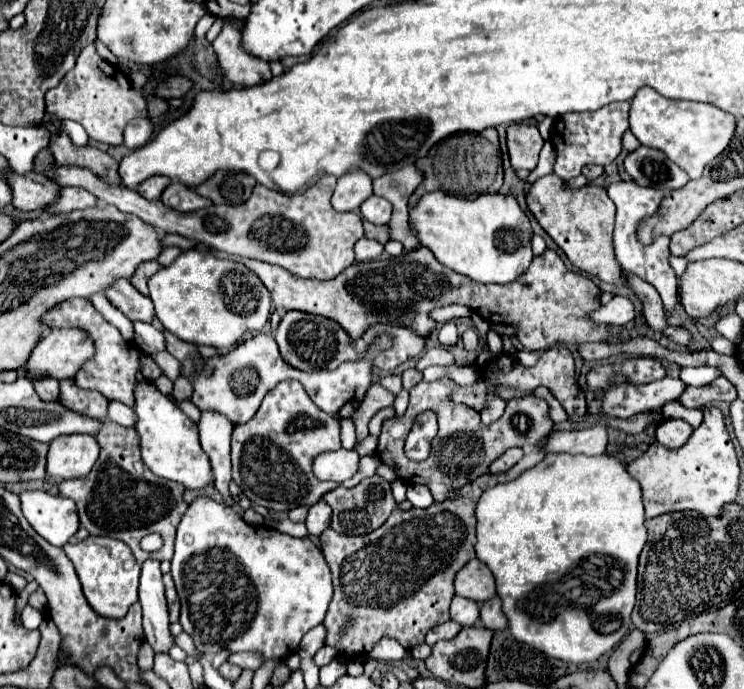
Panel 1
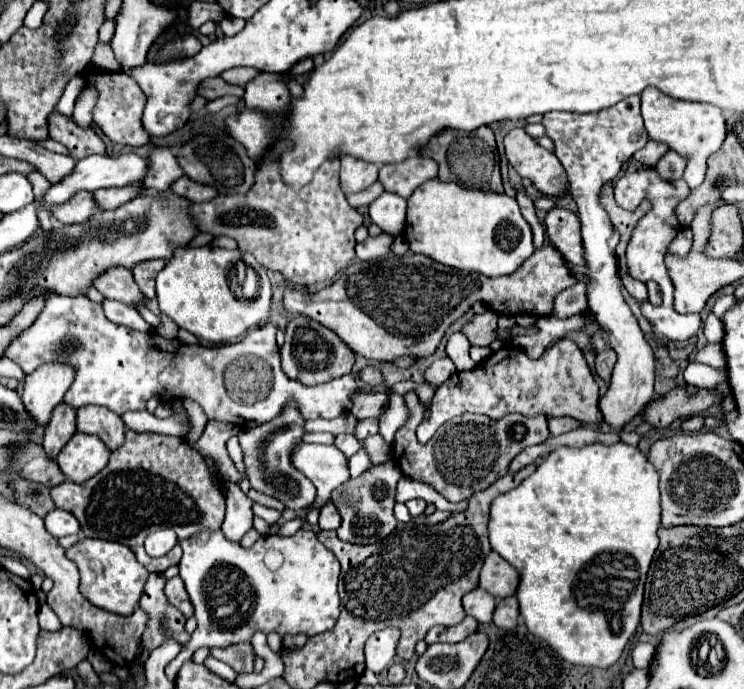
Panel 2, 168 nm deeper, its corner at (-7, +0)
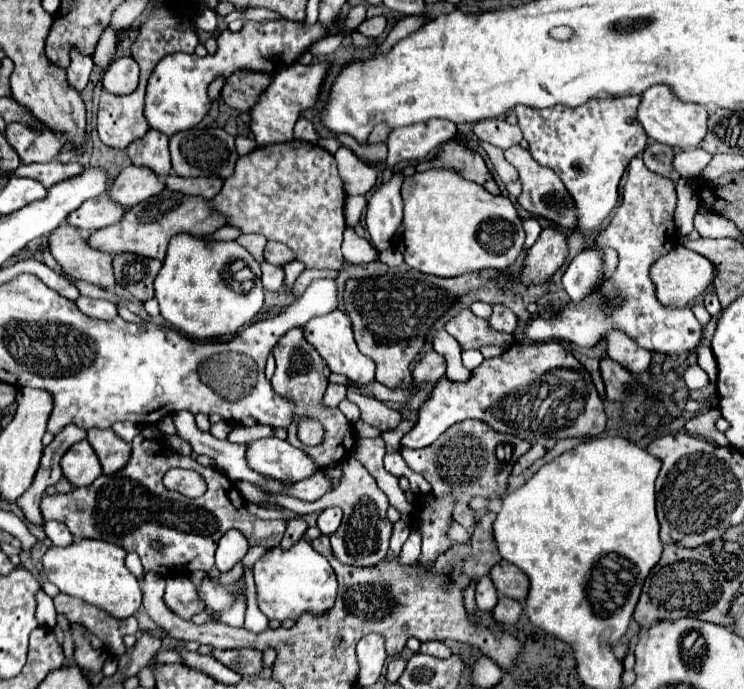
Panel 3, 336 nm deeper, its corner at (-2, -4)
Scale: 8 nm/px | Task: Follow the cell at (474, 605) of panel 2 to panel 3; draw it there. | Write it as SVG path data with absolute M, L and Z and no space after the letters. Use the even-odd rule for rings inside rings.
M483 577L483 579L477 583L475 601L477 601L477 609L483 611L483 613L491 613L493 607L497 605L497 591L495 591L493 583L489 581L489 577Z

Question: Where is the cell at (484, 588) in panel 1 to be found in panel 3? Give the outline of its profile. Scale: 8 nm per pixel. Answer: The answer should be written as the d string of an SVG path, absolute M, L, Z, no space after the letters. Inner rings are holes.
M501 559L497 565L491 567L489 577L491 577L493 585L497 587L499 595L519 599L519 601L525 599L529 581L527 581L527 575L521 569L517 569L515 565L509 565L507 561Z

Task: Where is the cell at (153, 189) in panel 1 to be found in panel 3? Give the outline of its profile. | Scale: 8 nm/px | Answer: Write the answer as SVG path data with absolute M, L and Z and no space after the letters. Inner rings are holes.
M151 129L143 139L133 141L127 147L127 153L135 167L147 167L159 177L167 177L171 173L169 137L159 131Z

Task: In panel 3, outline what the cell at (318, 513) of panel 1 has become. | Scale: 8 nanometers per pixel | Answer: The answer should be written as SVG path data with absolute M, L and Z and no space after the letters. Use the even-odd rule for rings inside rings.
M325 509L325 511L321 511L321 515L317 519L317 527L321 529L323 535L335 533L339 523L341 523L341 509Z

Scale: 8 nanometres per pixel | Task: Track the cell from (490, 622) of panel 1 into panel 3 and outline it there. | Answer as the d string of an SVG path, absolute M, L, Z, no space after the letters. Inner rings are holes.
M501 597L497 607L493 609L493 619L499 625L515 625L519 615L521 615L521 611L523 611L521 601L515 601L515 599L509 599L509 597Z

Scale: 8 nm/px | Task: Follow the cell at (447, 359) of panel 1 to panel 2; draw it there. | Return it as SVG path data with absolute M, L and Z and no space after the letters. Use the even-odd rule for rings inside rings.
M442 357L442 359L436 359L436 361L424 371L424 381L430 383L430 385L442 385L454 371L456 371L456 367L454 367L452 359Z

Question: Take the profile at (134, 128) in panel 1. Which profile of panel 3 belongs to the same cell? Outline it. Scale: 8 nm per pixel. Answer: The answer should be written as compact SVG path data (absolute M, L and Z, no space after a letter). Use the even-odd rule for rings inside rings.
M339 17L331 25L323 25L321 21L313 25L299 25L297 21L289 19L271 19L271 21L245 21L241 31L221 31L217 37L217 51L215 55L197 57L187 53L173 53L167 55L157 63L145 93L145 119L151 129L173 137L177 131L185 131L195 127L209 111L209 97L207 87L213 79L223 77L227 79L233 71L261 71L275 75L277 71L293 65L299 57L319 39L339 33Z

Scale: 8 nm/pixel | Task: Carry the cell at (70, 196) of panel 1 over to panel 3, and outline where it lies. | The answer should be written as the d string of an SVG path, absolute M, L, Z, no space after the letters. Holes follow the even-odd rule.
M125 167L117 183L111 187L109 197L115 203L121 203L123 207L133 207L165 189L165 183L161 185L163 179L159 179L153 171L143 169L143 167Z

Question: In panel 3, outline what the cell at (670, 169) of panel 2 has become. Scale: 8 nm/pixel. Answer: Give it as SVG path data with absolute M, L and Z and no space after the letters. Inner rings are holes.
M701 147L695 149L685 149L681 153L675 155L673 159L673 169L681 175L681 177L697 177L701 173L701 169L711 161L711 155L707 151L703 151Z

